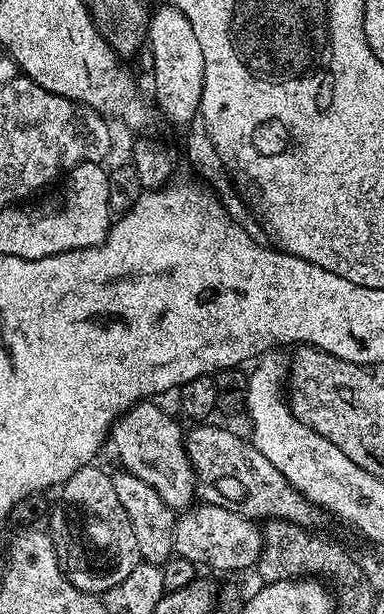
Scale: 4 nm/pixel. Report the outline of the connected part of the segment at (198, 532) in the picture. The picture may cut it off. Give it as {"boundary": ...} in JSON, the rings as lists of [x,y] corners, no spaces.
{"boundary":[[[198,504],[177,515],[174,554],[184,560],[192,560],[199,568],[246,570],[250,566],[251,569],[257,567],[262,551],[262,531],[263,527],[255,519],[245,518],[228,508]]]}

